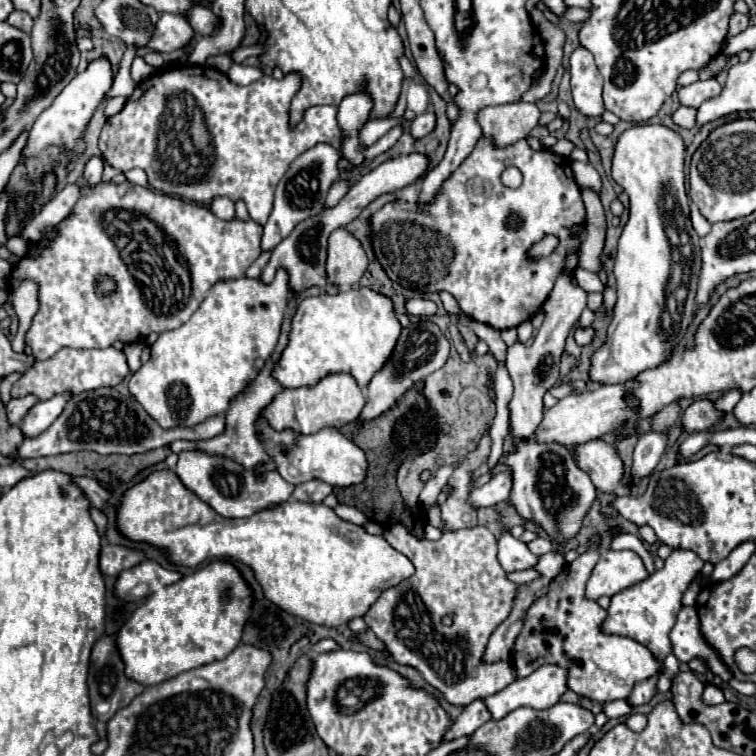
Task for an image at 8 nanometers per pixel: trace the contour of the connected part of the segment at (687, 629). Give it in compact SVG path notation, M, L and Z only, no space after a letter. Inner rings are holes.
M685 606L679 612L669 638L671 638L673 654L677 656L679 662L689 662L691 658L705 660L711 672L719 674L723 682L731 680L731 672L727 672L727 666L723 664L723 660L719 660L719 656L715 656L715 650L707 644L707 640L703 640L699 630L697 610L693 606Z

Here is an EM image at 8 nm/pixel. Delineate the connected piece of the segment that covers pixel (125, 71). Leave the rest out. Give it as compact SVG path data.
M129 46L129 48L125 50L125 54L123 54L123 60L121 60L119 70L117 70L117 74L115 74L113 86L111 86L111 90L107 92L107 98L115 98L115 96L119 96L119 94L123 94L125 98L129 98L129 96L133 94L135 82L133 82L131 76L129 76L129 68L131 68L133 56L135 56L135 48Z

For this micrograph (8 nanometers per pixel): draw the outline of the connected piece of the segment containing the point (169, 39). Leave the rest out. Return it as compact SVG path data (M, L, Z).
M161 14L155 36L148 48L157 52L175 52L195 40L195 30L187 14Z

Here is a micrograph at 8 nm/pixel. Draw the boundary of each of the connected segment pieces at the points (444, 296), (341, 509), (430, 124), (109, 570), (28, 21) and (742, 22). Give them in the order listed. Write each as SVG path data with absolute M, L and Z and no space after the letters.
M441 292L441 302L443 302L443 308L445 308L451 316L461 316L461 314L465 314L465 312L459 308L457 300L455 300L449 292Z
M339 504L337 508L335 508L335 512L343 518L343 520L347 520L347 522L353 522L353 524L359 524L359 526L363 526L365 522L367 522L367 516L361 512L361 510L357 510L355 506L347 506L347 504Z
M423 112L423 114L415 116L415 120L411 122L411 134L415 138L423 138L433 130L435 130L435 114L433 112Z
M105 544L101 548L101 556L99 556L99 566L101 572L107 576L117 576L121 570L133 568L135 564L143 562L147 556L141 548L127 548L127 546L119 546L119 544Z
M19 10L11 12L11 16L7 18L7 22L9 22L11 26L15 26L15 28L19 28L19 30L27 32L27 34L31 34L33 24L35 24L35 20L33 20L27 12L19 12Z
M741 14L739 18L737 18L737 16L731 18L731 22L729 22L729 30L727 30L727 38L737 36L737 34L743 32L747 26L749 26L749 18L747 18L745 14Z

